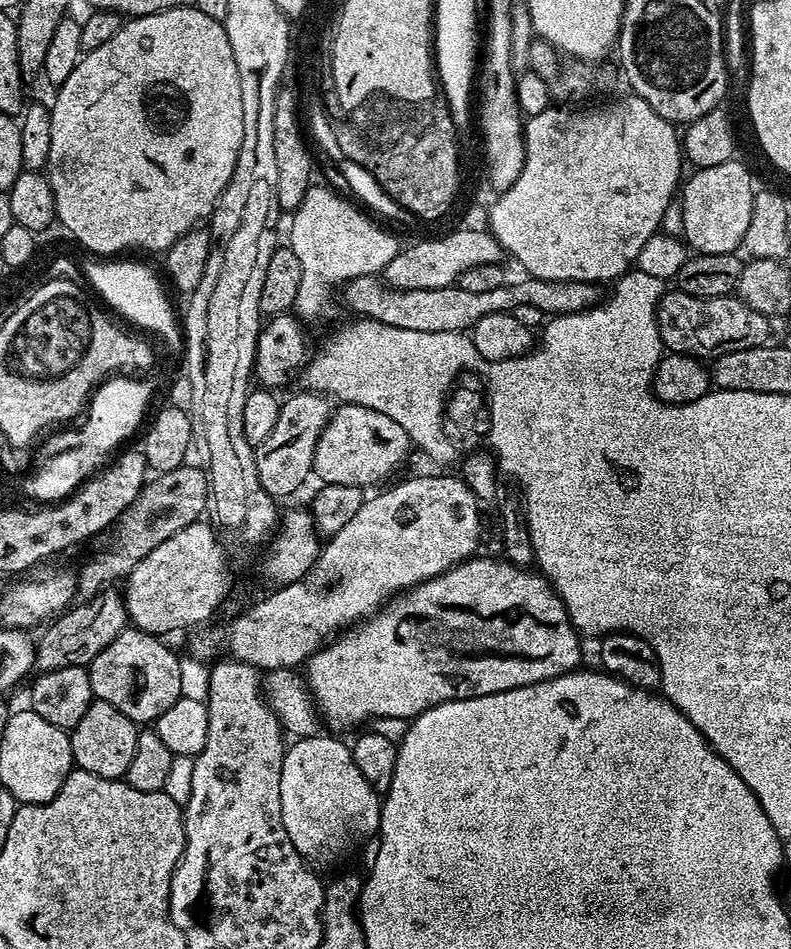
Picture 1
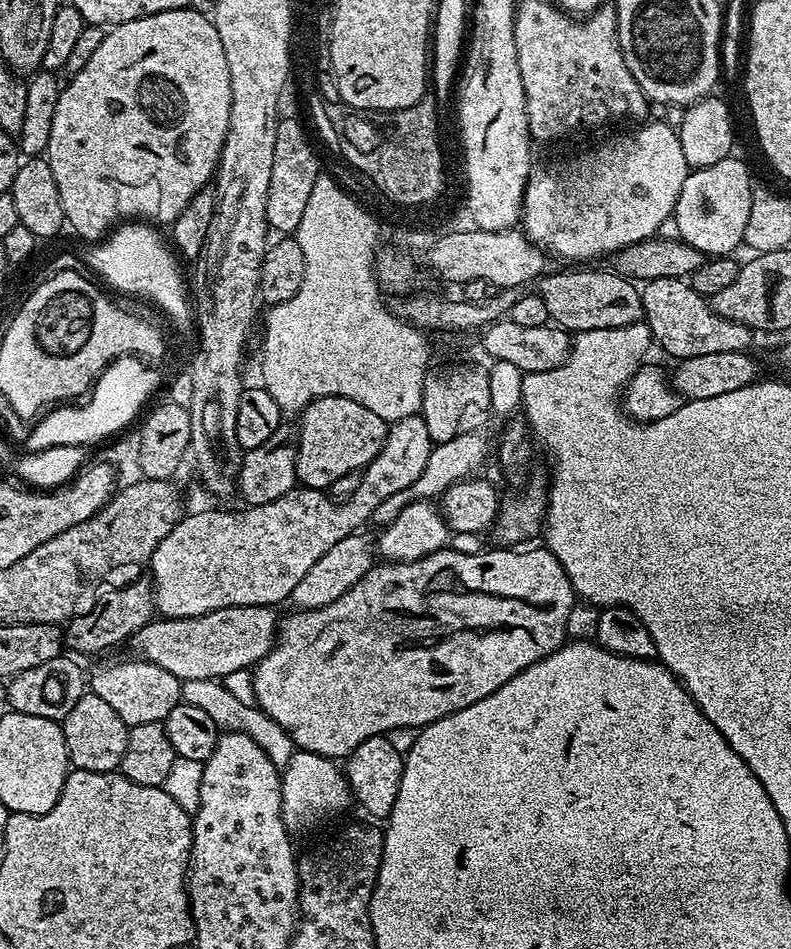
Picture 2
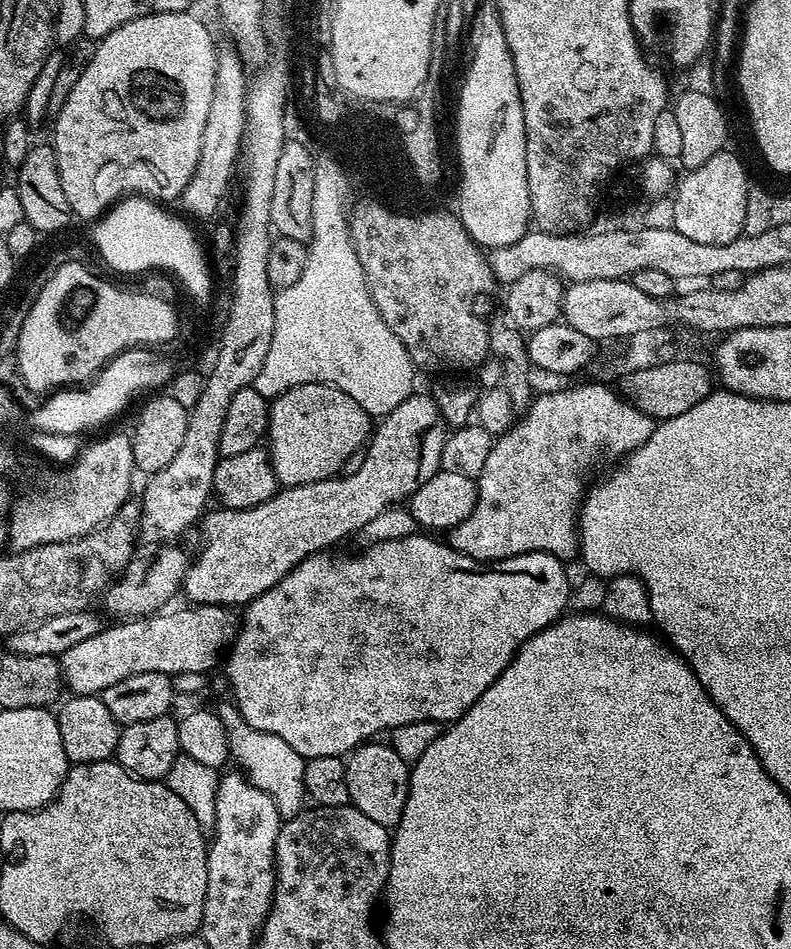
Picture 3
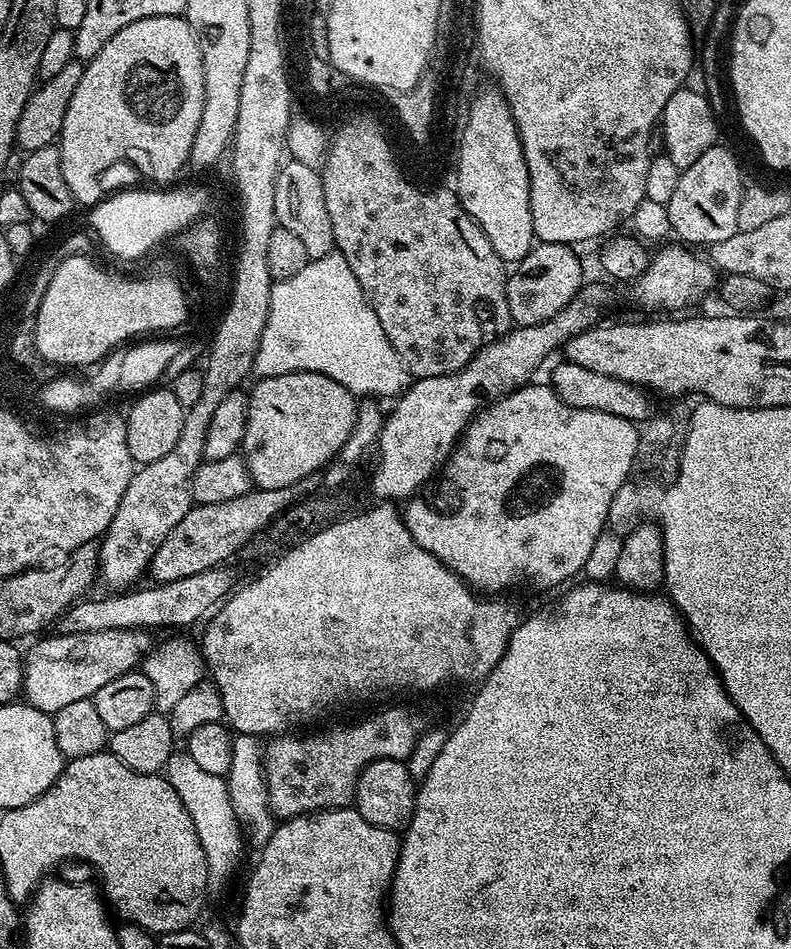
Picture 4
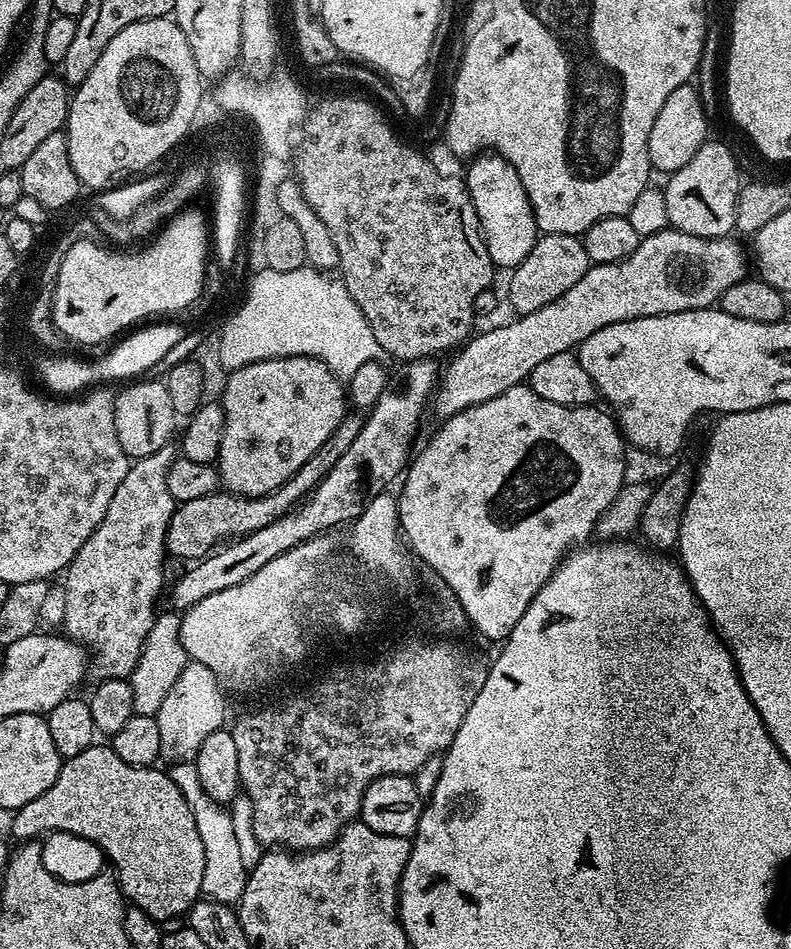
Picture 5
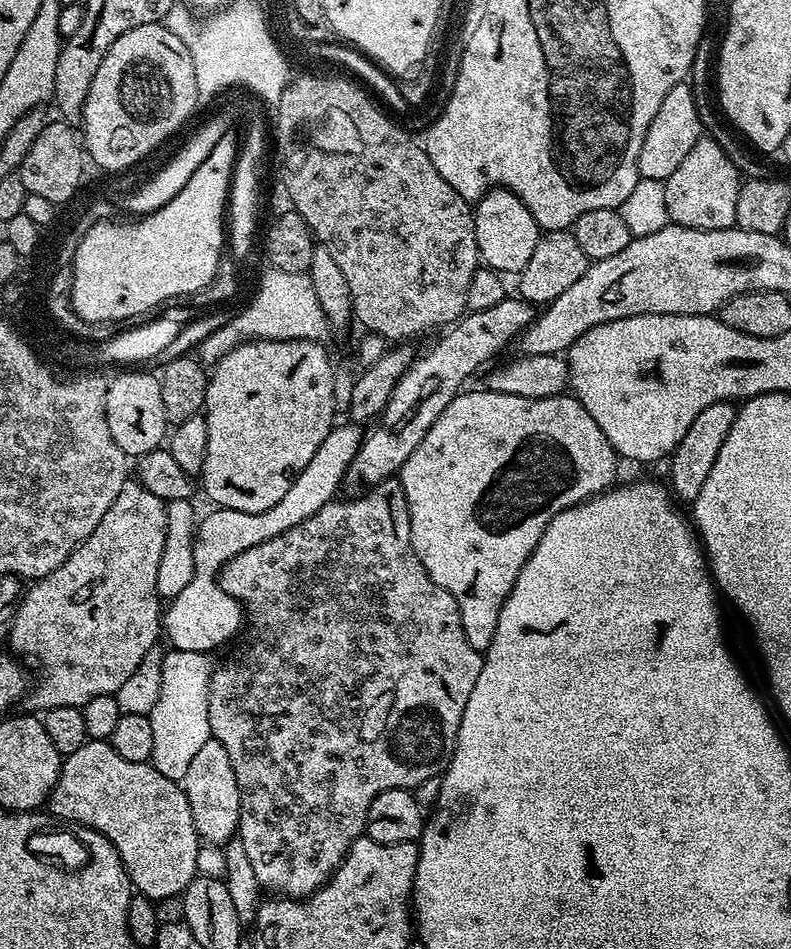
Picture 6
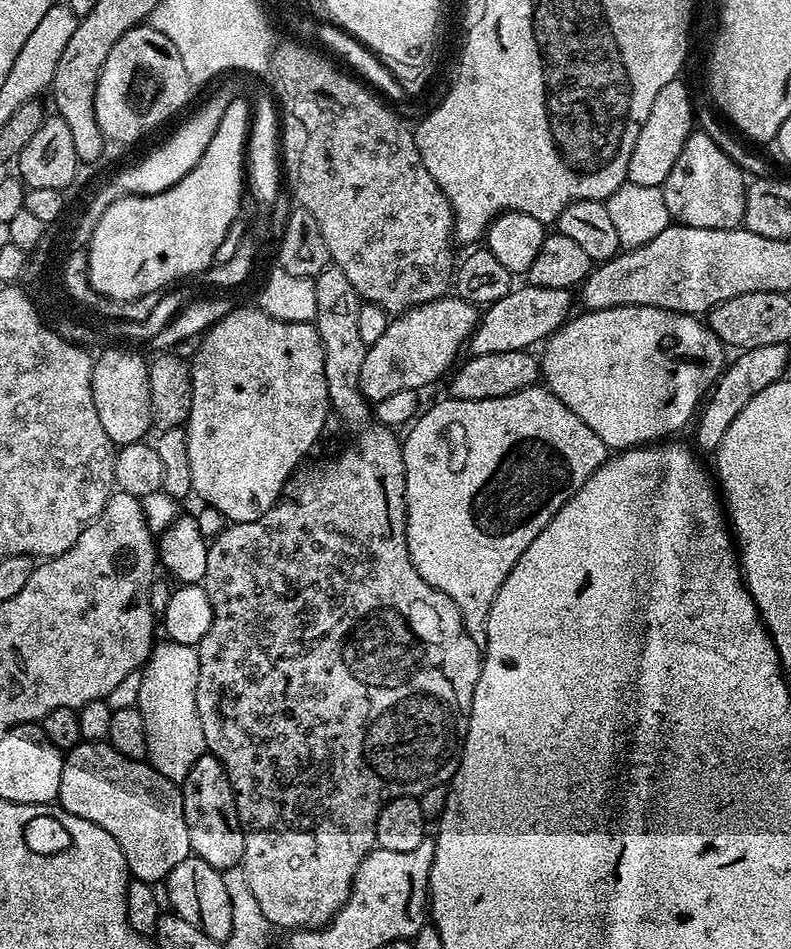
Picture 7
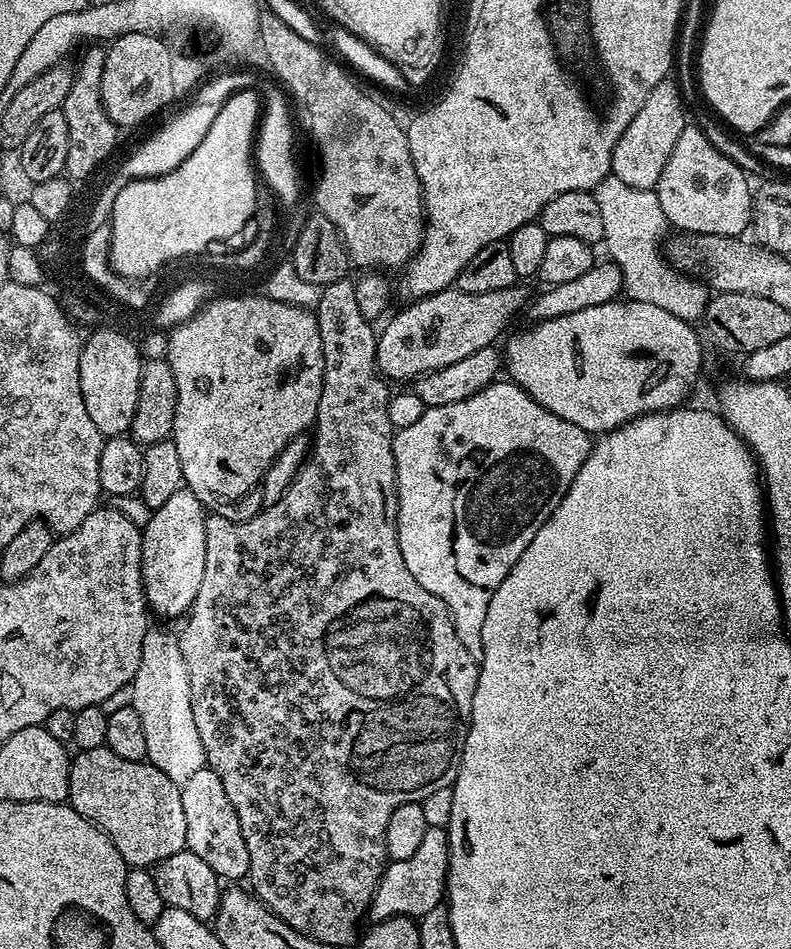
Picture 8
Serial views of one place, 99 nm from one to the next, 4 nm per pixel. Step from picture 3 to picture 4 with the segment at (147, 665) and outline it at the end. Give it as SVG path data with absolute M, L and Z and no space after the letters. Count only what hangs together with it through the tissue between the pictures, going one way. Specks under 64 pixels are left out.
M142 628L53 635L45 635L40 638L45 638L45 640L37 639L35 641L37 644L29 652L26 652L24 683L22 685L23 699L27 703L33 704L38 710L49 714L55 714L58 710L62 710L62 706L70 706L70 702L82 702L83 700L92 699L95 692L102 690L102 686L106 686L106 682L114 682L114 678L139 669L145 656L154 648L154 642L148 637L151 635Z

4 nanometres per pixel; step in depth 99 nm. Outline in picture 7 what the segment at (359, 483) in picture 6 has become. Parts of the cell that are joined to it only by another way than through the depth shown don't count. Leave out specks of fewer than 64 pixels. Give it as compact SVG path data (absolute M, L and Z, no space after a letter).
M525 283L523 287L513 287L512 291L506 294L506 298L498 298L498 302L483 309L480 321L472 332L471 355L506 354L506 350L522 352L531 349L531 344L539 345L547 341L548 337L553 336L573 315L573 289L550 290L548 286L534 286L529 283Z

